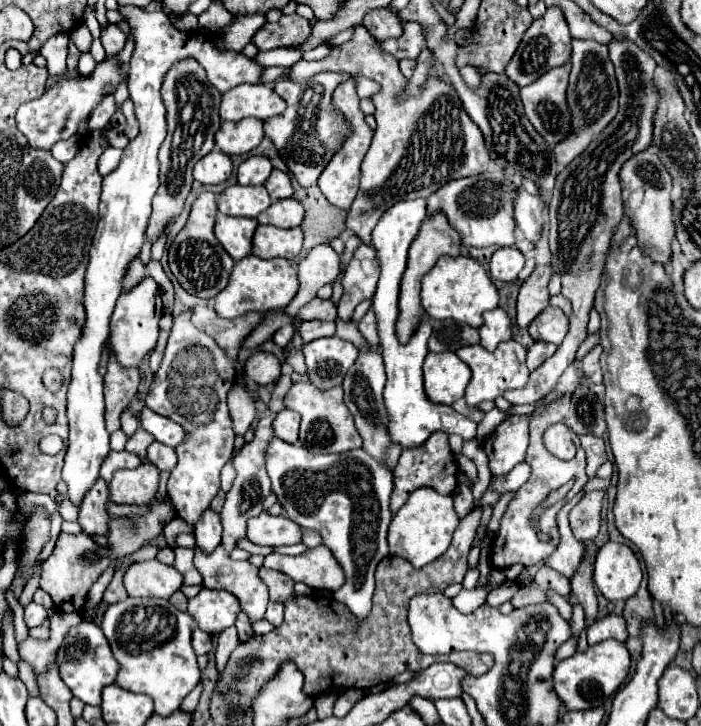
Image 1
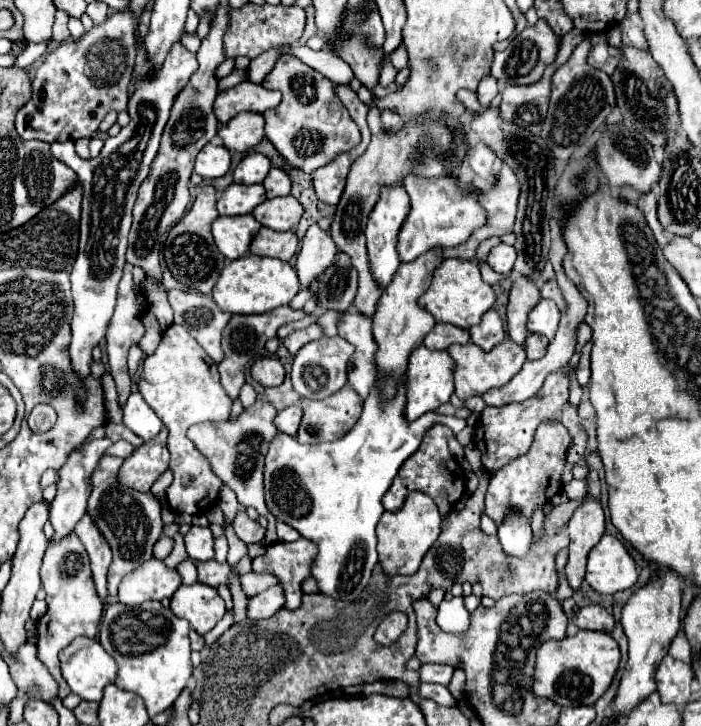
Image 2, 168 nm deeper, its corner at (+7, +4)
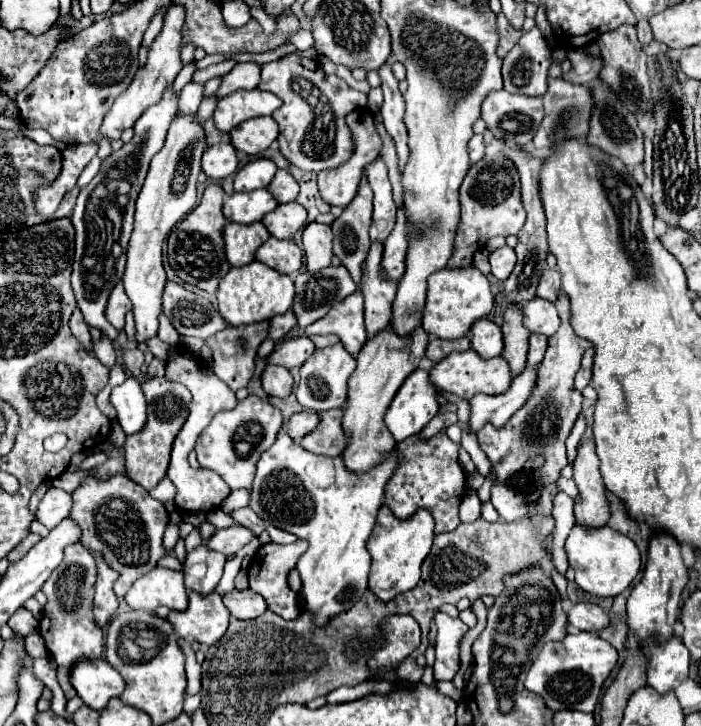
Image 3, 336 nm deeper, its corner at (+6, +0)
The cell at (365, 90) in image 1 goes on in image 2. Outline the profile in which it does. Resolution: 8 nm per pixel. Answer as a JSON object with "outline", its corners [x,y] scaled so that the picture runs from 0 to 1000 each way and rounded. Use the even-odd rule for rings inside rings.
{"outline":[[[418,61],[415,66],[409,63],[407,74],[418,74],[418,77],[424,77],[424,80],[429,80],[435,88],[441,88],[444,94],[452,94],[458,102],[469,105],[469,107],[472,107],[475,113],[481,113],[481,116],[498,116],[498,113],[504,110],[504,96],[501,96],[501,91],[498,91],[492,83],[475,77],[472,69],[466,72],[466,66],[461,66],[461,69],[455,69],[455,72],[447,72],[447,69],[438,66],[438,63]]]}

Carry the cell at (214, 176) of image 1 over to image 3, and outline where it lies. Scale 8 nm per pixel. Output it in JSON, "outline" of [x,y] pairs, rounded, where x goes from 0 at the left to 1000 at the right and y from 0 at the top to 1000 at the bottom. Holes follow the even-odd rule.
{"outline":[[[305,198],[291,207],[288,234],[294,237],[297,245],[317,248],[334,240],[337,231],[340,231],[340,215],[331,198]]]}

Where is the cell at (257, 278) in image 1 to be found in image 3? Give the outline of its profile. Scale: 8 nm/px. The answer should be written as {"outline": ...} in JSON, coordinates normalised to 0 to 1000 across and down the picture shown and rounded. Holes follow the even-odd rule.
{"outline":[[[362,358],[348,369],[328,369],[328,375],[317,383],[308,408],[311,408],[311,427],[328,449],[362,446],[362,444],[385,441],[394,433],[405,433],[417,421],[419,388],[414,380],[397,377],[379,364]]]}

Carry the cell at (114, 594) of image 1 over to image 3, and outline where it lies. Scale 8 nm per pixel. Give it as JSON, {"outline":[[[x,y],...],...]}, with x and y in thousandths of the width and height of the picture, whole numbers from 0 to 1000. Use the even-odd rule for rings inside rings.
{"outline":[[[165,653],[157,664],[134,664],[134,658],[126,658],[103,683],[106,700],[100,713],[117,730],[114,749],[143,760],[148,774],[171,791],[163,802],[163,815],[174,826],[200,793],[214,788],[228,769],[243,763],[243,758],[231,752],[231,738],[243,719],[240,705],[228,689],[220,689],[203,669],[177,653]]]}

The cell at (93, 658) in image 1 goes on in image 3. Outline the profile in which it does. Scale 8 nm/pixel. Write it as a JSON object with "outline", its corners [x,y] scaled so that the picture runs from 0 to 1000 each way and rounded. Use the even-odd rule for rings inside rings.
{"outline":[[[151,909],[108,912],[100,939],[117,967],[131,978],[146,978],[157,961],[171,959],[180,939]]]}

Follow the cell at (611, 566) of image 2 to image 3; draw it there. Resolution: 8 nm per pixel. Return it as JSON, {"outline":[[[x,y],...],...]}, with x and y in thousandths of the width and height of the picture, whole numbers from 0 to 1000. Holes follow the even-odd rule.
{"outline":[[[819,722],[807,741],[807,766],[810,777],[822,788],[822,804],[847,821],[882,821],[904,802],[913,785],[913,760],[907,749],[893,736],[873,730],[870,725],[836,727]]]}

